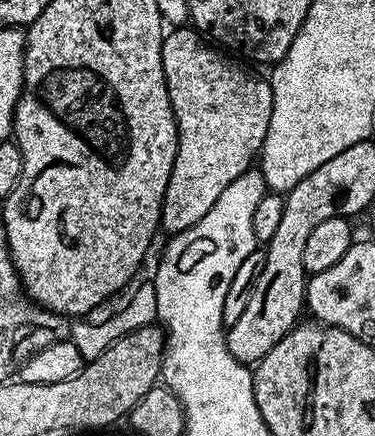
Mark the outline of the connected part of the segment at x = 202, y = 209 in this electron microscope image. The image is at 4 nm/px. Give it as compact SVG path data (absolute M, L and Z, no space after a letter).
M180 26L177 30L169 29L162 44L162 72L166 76L166 88L170 92L170 104L178 132L178 152L170 180L166 184L166 196L160 213L161 227L168 234L180 233L193 227L210 212L214 201L238 176L253 169L270 128L272 111L272 84L267 77L255 78L242 67L227 62L219 49L209 45L195 29L185 26Z

